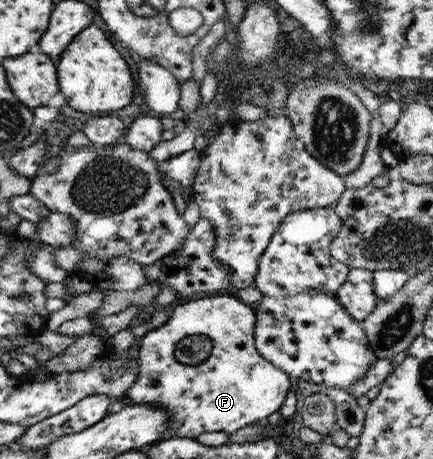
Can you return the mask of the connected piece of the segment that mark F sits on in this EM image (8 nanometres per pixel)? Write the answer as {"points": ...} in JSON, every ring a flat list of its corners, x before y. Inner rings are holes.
{"points":[[233,292,178,302,169,314,168,321,162,327,149,331,141,337,137,347,138,379,130,389,127,389,124,400,131,405,166,407,166,413,170,413,172,419,170,431,173,431,173,435,177,435,177,438,189,437,194,440,204,433,231,434,237,429,246,428,249,424,267,419,269,415,282,408,287,393,292,390,291,379,287,373,274,367,259,354,254,339,257,313,252,305,239,300],[194,335,205,335,214,343,212,355,201,365,183,365,175,358,176,345]]}

